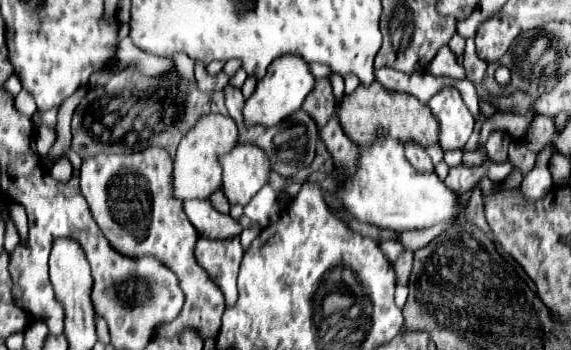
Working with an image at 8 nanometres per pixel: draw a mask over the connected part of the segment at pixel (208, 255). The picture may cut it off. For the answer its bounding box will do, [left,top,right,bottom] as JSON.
[201,238,243,308]

